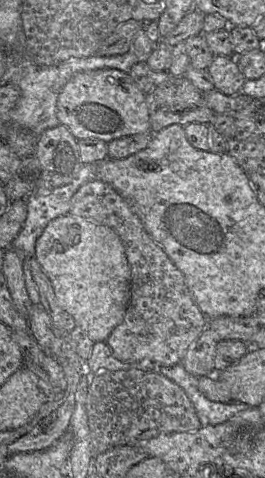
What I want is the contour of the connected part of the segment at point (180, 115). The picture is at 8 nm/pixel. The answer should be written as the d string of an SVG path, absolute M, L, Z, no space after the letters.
M184 76L171 78L162 83L153 92L146 95L146 103L149 112L150 131L152 133L157 133L173 124L178 124L182 127L190 123L209 125L215 115L207 107L203 93Z

